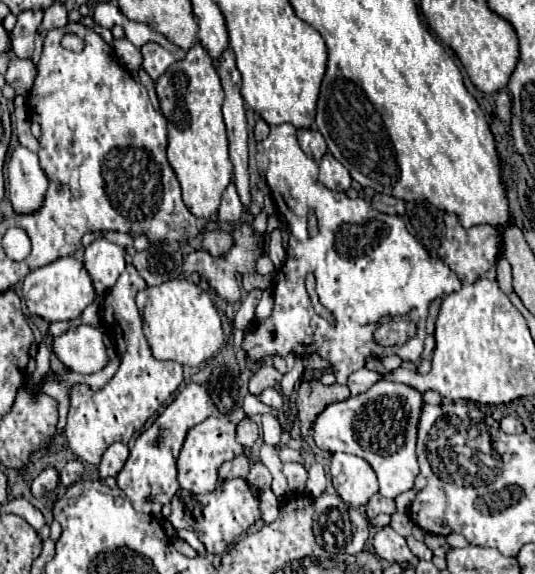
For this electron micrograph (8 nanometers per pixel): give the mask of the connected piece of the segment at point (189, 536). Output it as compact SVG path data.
M180 529L177 531L177 536L190 544L190 546L192 546L199 555L205 555L205 547L199 540L195 531Z

